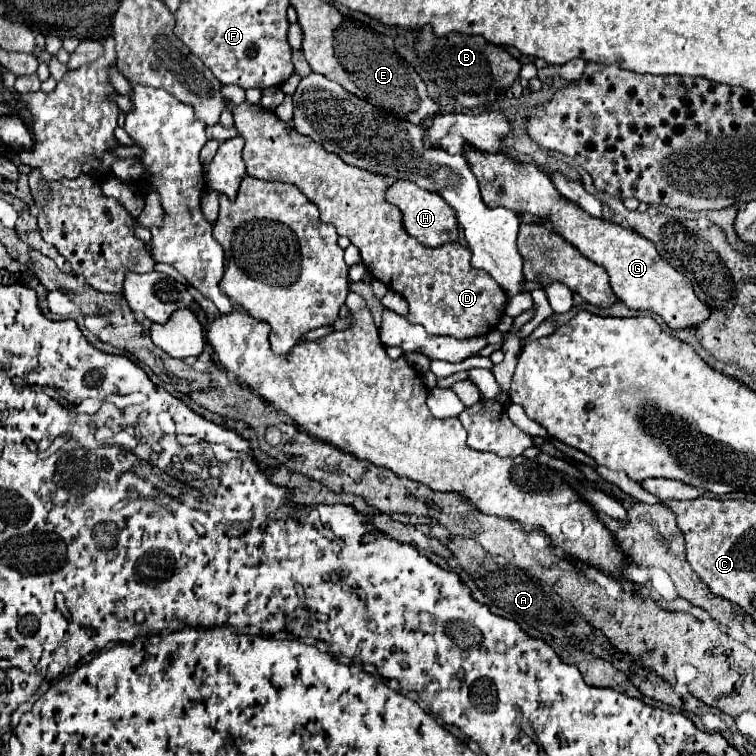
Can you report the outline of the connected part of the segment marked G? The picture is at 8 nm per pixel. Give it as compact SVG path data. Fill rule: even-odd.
M464 145L464 157L480 183L480 193L488 207L506 207L518 215L530 213L550 223L552 229L574 245L586 259L604 267L610 277L612 291L626 307L652 311L672 329L696 327L710 315L708 307L696 299L692 285L684 279L684 275L680 275L668 261L660 259L652 241L628 227L596 219L584 213L576 203L562 199L550 177L544 175L534 163L520 163L502 151L482 153L470 145Z

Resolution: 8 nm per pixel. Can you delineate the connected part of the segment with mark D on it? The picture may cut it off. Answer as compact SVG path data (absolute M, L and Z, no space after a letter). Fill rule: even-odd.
M226 99L224 107L232 113L238 133L246 139L246 147L242 155L244 155L248 175L264 179L264 181L280 181L280 183L296 185L320 209L320 221L334 225L338 235L348 237L360 249L362 263L370 271L370 275L382 281L390 291L402 295L408 301L410 323L422 325L430 335L448 335L454 339L484 337L498 327L508 303L506 291L488 273L476 271L470 265L472 255L460 243L432 249L412 239L402 225L400 209L386 201L386 191L390 187L388 179L344 163L340 157L336 157L336 153L328 153L324 151L324 147L320 147L306 135L300 135L294 129L288 129L286 123L278 119L276 113L266 111L260 105L252 105L250 101L236 105Z

